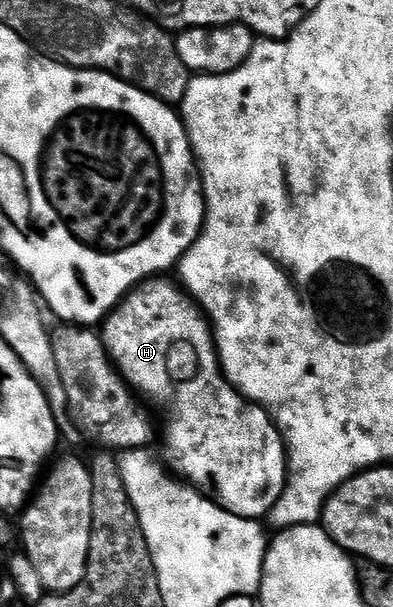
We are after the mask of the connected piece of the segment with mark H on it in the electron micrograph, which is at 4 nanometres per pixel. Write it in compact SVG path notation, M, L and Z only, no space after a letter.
M145 279L135 286L131 291L124 294L120 303L104 318L102 322L102 342L104 352L108 354L108 360L112 362L117 373L124 378L125 382L137 394L145 393L148 397L153 397L156 401L172 401L172 418L168 421L168 430L164 433L164 449L168 452L168 461L166 465L177 478L183 479L187 484L203 491L211 497L216 504L221 505L226 511L230 511L239 517L249 519L260 519L271 509L273 502L279 496L286 479L286 450L284 448L284 439L280 435L276 424L268 413L258 405L252 404L247 397L242 396L239 391L233 387L229 381L224 378L220 371L220 362L216 360L216 347L212 340L212 330L210 322L204 316L199 305L184 292L179 284L171 285L164 279Z

